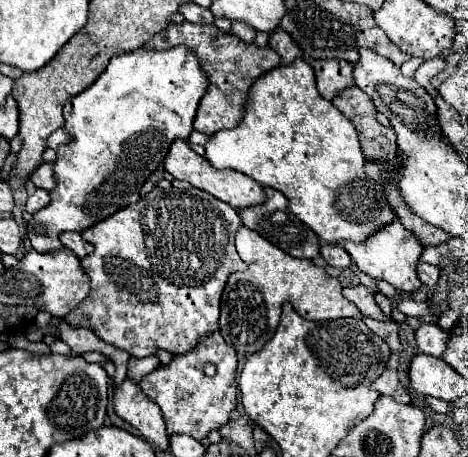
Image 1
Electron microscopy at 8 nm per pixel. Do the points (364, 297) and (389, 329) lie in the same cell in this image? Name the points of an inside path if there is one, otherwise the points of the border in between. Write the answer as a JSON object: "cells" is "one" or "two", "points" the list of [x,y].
{"cells":"two","points":[[360,316],[370,317],[381,321],[385,321],[386,318]]}

